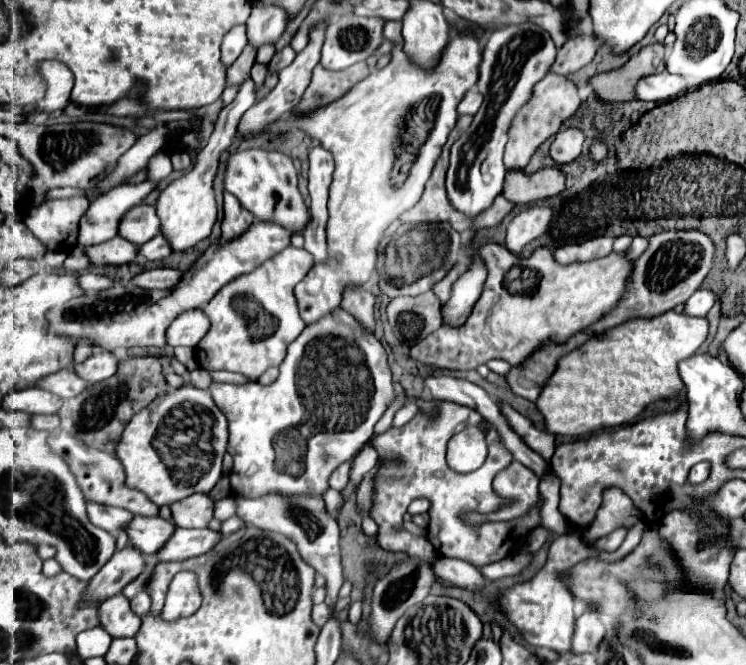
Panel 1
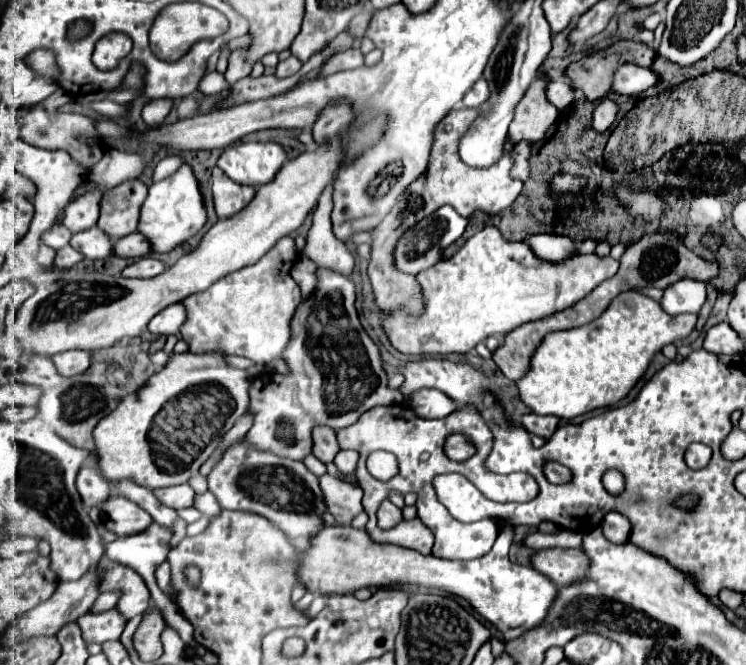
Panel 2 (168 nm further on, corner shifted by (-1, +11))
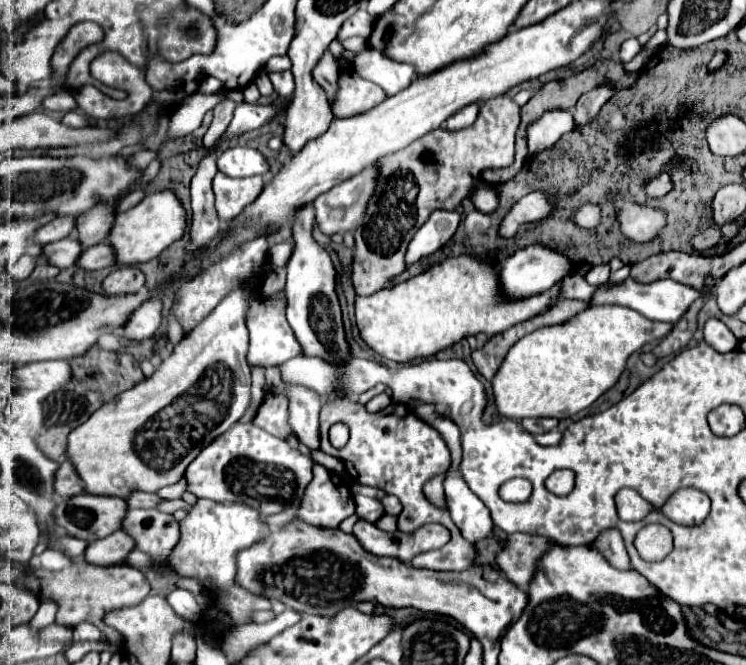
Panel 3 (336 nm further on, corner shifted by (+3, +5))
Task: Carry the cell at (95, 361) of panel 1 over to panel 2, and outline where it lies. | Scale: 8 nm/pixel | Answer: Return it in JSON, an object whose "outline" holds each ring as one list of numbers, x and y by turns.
{"outline":[[74,349,74,351,66,351,66,353,58,353,52,357,54,365,58,365,58,371,64,377,74,377,84,373,90,363,92,363,92,351,82,351,82,349]]}

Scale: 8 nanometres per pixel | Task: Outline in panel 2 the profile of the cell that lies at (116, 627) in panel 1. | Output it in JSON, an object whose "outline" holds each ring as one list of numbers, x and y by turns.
{"outline":[[110,609,104,613,88,611,78,619,78,625,82,629,84,641,102,643,102,641,110,641,110,639,120,639,126,619,122,617,122,613,118,609]]}

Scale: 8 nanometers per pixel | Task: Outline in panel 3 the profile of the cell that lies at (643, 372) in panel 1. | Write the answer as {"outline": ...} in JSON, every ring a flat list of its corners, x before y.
{"outline":[[618,305,588,307,560,325,540,327,516,341,492,379,496,411,508,419,566,419,590,407,624,371,626,359,648,341,664,337,672,325,650,321,638,311]]}

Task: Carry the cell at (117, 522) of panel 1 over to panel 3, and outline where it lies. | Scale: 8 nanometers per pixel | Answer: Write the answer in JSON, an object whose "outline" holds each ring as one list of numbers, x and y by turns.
{"outline":[[64,461,60,463,56,475,54,475,54,491,60,495,60,497,70,497,70,495,78,495,84,491,82,487,82,481,78,479,76,471,74,471,74,465,70,461]]}

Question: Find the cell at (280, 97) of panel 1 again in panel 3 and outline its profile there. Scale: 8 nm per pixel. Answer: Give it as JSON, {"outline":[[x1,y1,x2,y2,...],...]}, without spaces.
{"outline":[[291,70,270,73,268,76,272,85,274,85,274,91,280,97,290,97,294,93,295,82]]}

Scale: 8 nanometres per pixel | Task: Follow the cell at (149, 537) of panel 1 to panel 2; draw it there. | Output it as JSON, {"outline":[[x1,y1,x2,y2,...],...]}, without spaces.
{"outline":[[112,495,106,505,90,509,90,517,96,525,114,531,118,537,142,533,152,525,152,517,140,505,118,495]]}

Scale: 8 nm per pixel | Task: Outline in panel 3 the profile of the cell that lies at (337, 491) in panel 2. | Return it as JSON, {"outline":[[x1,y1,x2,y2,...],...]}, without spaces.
{"outline":[[314,465,314,477,302,495,296,517,314,527,336,529,354,511,356,505,350,487,342,477,322,465]]}

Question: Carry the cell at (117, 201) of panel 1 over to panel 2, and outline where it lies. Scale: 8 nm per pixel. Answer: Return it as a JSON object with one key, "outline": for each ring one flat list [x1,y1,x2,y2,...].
{"outline":[[92,189,88,193,76,197,74,201,70,201,64,211,62,225,66,225,72,233,80,233,80,231,96,227,98,217,100,217,102,195,104,195,104,191]]}

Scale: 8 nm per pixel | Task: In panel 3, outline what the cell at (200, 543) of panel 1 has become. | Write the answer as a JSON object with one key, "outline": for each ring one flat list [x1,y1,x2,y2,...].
{"outline":[[114,531,104,539,92,541,84,553,84,559,92,565,116,565,122,563,122,559,132,549,134,549,132,537,128,537,124,531]]}

